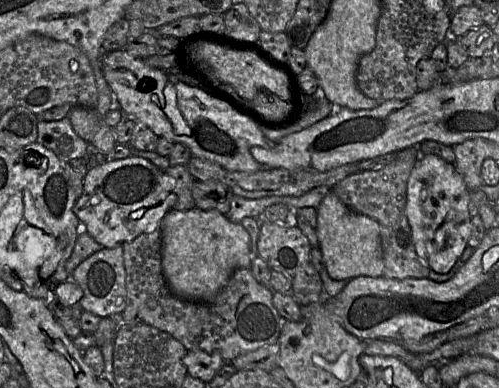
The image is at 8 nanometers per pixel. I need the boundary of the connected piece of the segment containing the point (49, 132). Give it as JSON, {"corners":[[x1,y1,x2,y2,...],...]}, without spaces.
{"corners":[[66,117,58,121,38,120,37,142,51,150,62,162,86,156,88,143,74,131]]}

